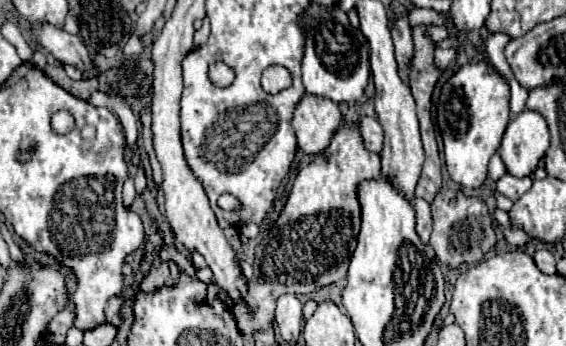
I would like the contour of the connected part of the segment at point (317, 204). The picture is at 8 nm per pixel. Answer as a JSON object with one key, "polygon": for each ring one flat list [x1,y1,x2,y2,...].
{"polygon":[[352,124,340,128,328,148,316,154,312,162,298,172,278,220,256,244,256,280,248,282,246,298,232,308,238,328,268,330,274,322,274,304,278,296,286,292,312,294,346,276,360,230,358,184,378,176,380,156,364,148,362,136]]}

